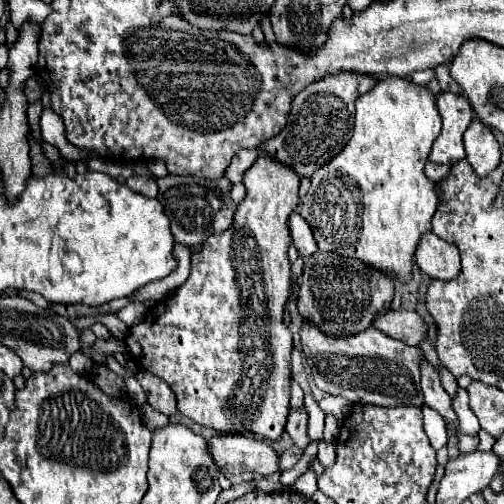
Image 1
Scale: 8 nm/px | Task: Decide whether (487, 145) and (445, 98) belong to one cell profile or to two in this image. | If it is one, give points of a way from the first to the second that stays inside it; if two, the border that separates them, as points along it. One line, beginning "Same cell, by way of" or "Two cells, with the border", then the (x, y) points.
Two cells, with the border (466, 160), (463, 136), (466, 132), (466, 129), (468, 129), (470, 123), (473, 121), (474, 117)

